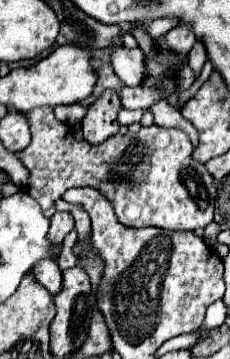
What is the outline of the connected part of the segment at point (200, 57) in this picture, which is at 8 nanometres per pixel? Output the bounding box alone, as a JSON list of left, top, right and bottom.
[188,42,208,78]

